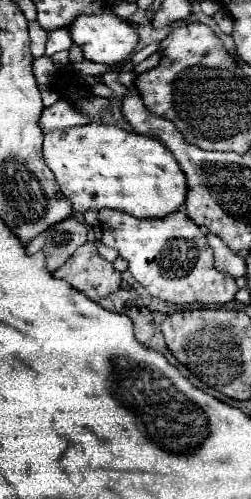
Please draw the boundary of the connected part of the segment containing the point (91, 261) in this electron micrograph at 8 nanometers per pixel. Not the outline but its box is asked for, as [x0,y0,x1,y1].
[53,241,121,301]

